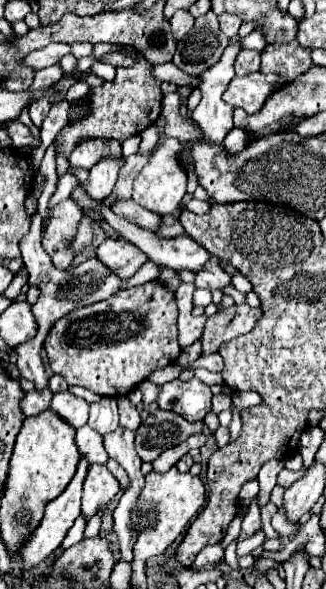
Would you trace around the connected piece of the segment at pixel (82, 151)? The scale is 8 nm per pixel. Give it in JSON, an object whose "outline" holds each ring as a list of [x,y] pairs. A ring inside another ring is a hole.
{"outline":[[[84,140],[80,142],[74,152],[70,154],[70,164],[76,168],[86,168],[90,170],[94,164],[98,164],[98,160],[102,160],[104,156],[114,156],[114,158],[122,158],[120,152],[120,142],[118,140]]]}

